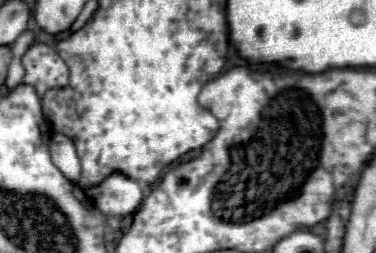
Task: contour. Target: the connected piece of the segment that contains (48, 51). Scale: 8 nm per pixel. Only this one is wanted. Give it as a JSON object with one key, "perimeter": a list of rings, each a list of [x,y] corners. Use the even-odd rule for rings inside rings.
{"perimeter":[[[33,44],[23,56],[25,84],[35,86],[39,96],[49,88],[59,88],[69,84],[69,68],[61,56],[47,44]],[[61,78],[61,80],[59,80]]]}

